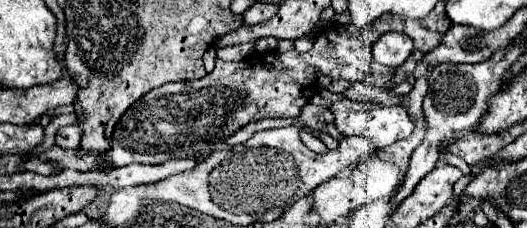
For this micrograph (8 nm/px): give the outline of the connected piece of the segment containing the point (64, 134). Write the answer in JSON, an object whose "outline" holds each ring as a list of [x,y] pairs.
{"outline":[[[66,125],[60,127],[56,133],[56,145],[58,147],[66,147],[66,149],[78,149],[80,147],[80,139],[82,139],[82,131],[78,131],[78,125]]]}

